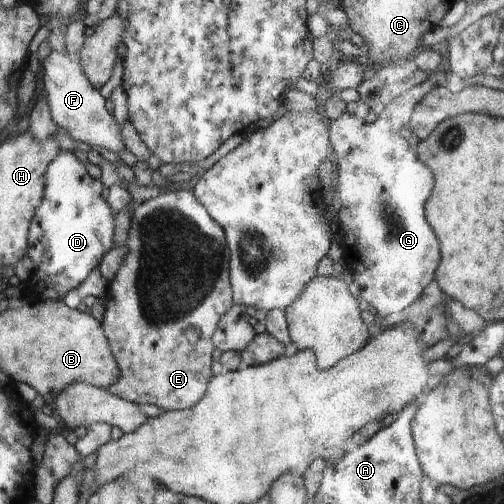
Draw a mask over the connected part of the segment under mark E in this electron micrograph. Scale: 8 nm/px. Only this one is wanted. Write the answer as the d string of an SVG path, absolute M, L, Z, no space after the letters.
M179 190L167 193L163 192L145 200L136 206L131 218L130 229L126 236L125 255L123 264L119 268L118 274L110 281L109 297L106 298L104 332L108 334L111 351L119 363L122 370L122 378L119 382L107 388L110 394L122 397L136 404L154 404L163 411L186 410L195 406L207 392L207 388L212 380L212 352L214 352L213 335L217 330L217 325L224 316L234 306L233 290L230 279L231 252L227 245L223 228L211 217L210 213L203 207L203 203L191 190Z

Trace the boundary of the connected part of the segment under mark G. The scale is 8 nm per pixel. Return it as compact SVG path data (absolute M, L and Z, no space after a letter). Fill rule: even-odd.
M410 90L404 96L393 98L378 115L374 123L364 122L361 114L342 113L331 121L330 140L334 156L335 204L342 224L340 244L345 266L352 270L359 294L378 312L378 316L402 313L414 304L419 294L435 280L436 268L440 264L438 238L424 218L424 202L432 192L432 172L418 160L415 148L408 147L404 139L404 128L418 100L420 90ZM406 94L412 98L406 100Z

